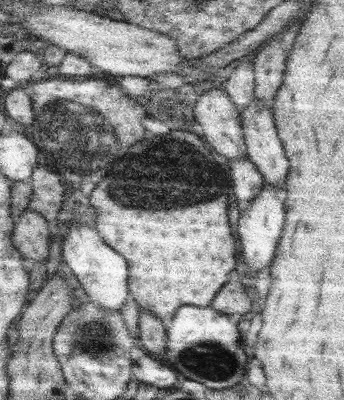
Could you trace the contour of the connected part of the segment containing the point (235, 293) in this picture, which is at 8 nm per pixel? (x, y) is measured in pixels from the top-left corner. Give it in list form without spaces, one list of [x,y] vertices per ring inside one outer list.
[[[227,282],[211,300],[209,308],[229,318],[241,318],[251,308],[251,300],[241,282]]]

